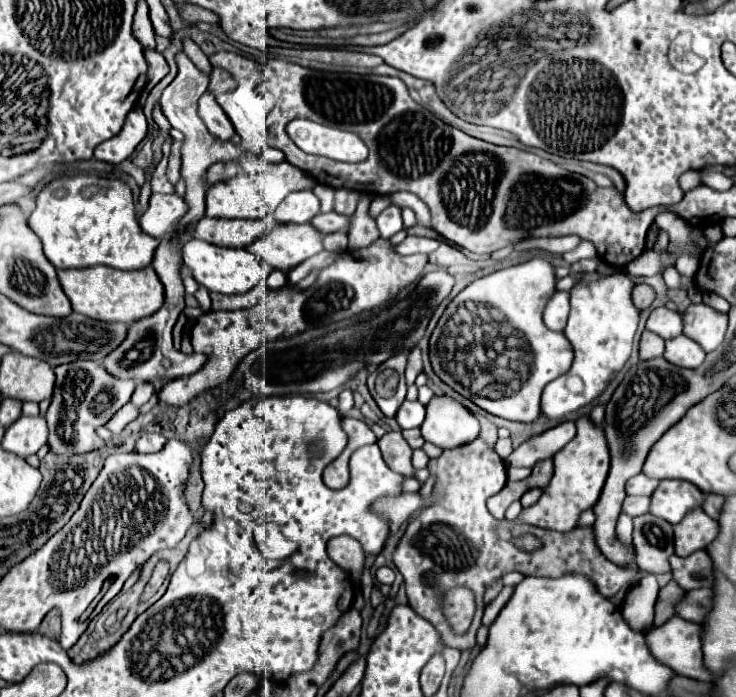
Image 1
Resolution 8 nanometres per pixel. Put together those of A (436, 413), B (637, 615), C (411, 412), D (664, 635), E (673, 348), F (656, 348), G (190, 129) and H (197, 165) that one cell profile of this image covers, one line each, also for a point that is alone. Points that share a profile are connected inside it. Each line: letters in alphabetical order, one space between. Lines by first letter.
A
B
C
D
E
F
G H

